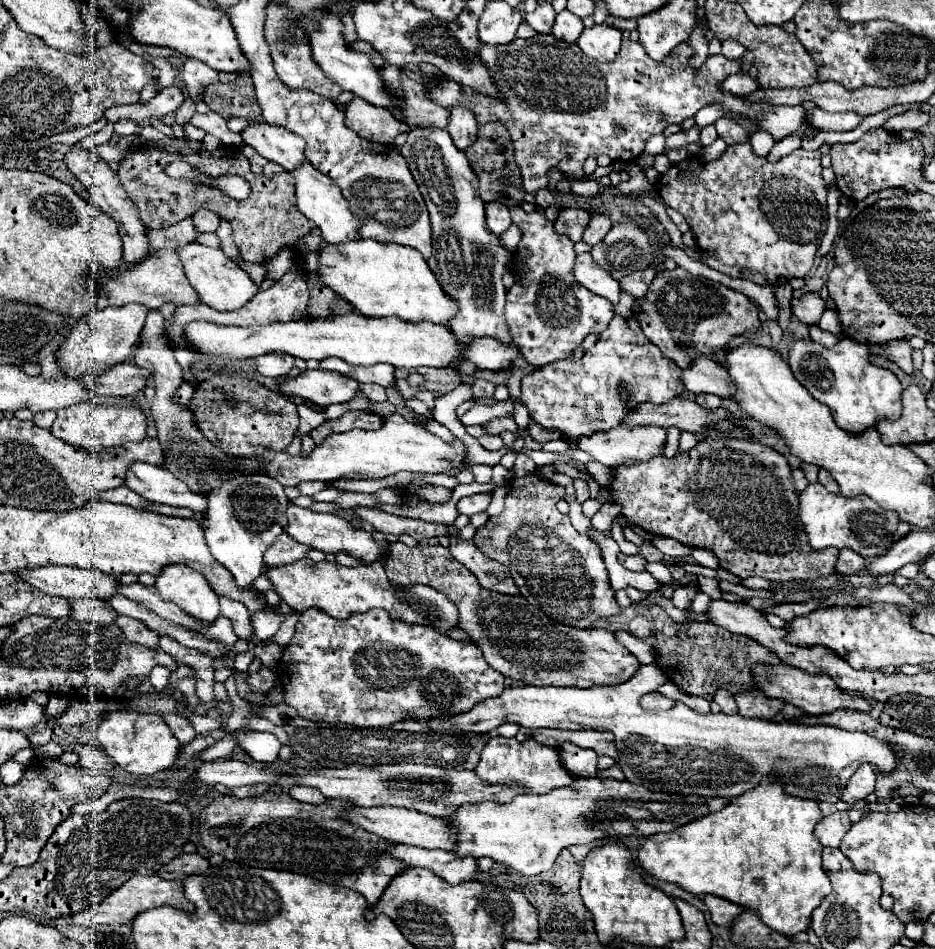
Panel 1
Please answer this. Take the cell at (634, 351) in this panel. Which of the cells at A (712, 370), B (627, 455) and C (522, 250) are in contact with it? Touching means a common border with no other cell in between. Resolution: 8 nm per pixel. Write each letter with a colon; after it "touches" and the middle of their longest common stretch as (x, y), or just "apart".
A: touches (681, 379)
B: touches (596, 432)
C: touches (552, 362)

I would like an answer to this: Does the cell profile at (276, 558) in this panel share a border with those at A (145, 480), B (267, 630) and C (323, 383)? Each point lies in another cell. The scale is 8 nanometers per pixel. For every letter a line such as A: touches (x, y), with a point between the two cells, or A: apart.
A: apart
B: apart
C: apart

